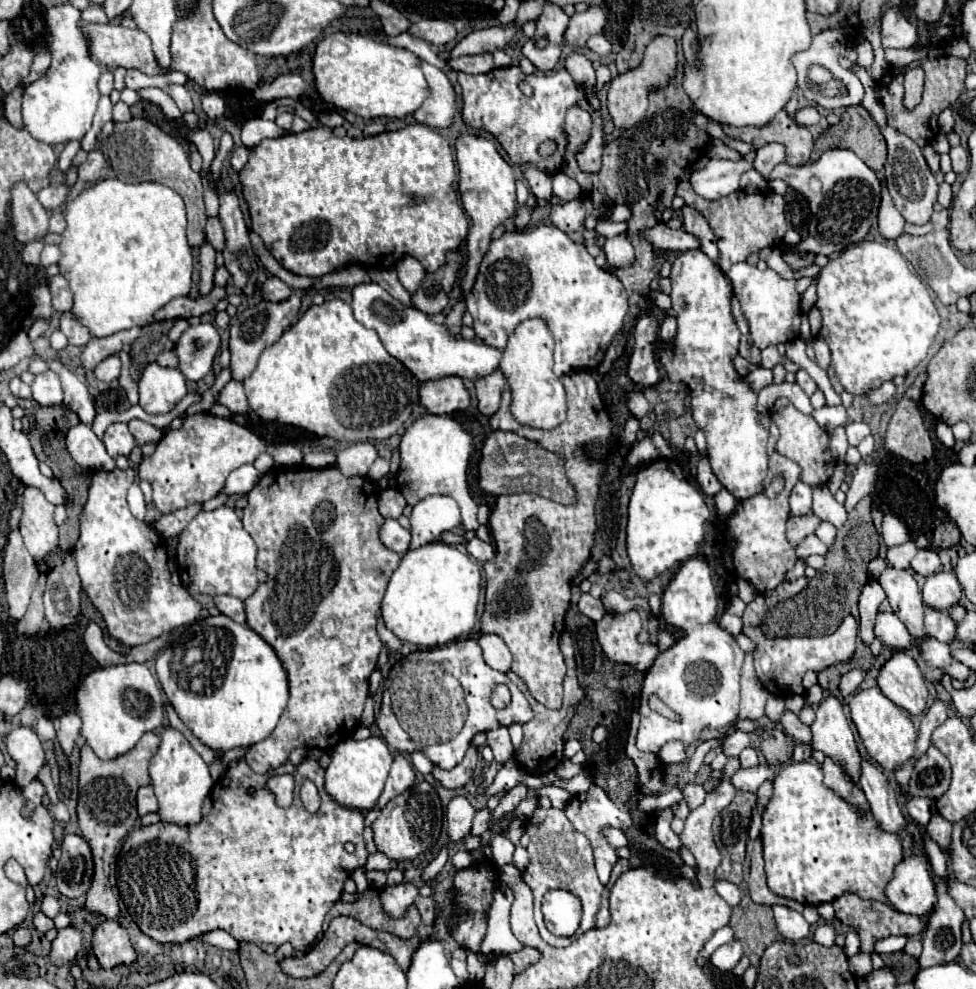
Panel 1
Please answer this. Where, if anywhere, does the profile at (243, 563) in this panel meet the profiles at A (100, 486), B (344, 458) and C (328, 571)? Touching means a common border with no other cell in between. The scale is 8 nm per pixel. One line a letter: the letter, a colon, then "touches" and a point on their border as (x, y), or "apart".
A: touches (187, 590)
B: apart
C: touches (253, 541)

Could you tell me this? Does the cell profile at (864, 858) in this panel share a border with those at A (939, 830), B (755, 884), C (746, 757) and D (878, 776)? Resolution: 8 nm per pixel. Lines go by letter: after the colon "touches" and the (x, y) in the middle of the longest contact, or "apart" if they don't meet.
A: apart
B: touches (766, 878)
C: apart
D: touches (884, 828)

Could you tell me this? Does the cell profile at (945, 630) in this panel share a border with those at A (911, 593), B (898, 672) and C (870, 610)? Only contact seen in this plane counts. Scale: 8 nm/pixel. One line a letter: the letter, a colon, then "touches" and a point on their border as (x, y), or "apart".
A: touches (923, 619)
B: apart
C: apart

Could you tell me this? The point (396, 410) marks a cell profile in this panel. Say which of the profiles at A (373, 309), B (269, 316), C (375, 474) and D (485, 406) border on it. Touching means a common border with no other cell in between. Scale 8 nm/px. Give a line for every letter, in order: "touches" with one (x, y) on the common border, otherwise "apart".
A: touches (383, 344)
B: touches (267, 346)
C: apart
D: apart

